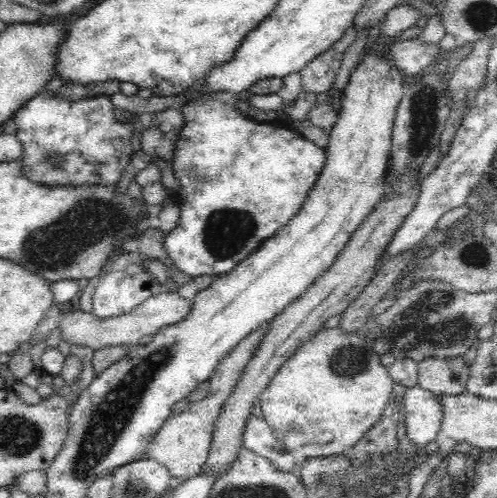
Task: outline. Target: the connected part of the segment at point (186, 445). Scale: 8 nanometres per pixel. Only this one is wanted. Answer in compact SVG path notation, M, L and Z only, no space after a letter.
M266 321L260 324L254 332L248 333L231 352L226 355L214 369L208 380L208 394L202 401L190 403L186 410L178 415L172 415L158 429L154 438L150 441L147 458L158 461L158 463L169 468L170 476L178 477L183 480L195 477L207 459L207 452L210 448L211 429L214 426L216 418L222 412L222 406L226 404L227 398L234 390L235 384L243 375L244 369L250 359L253 358L254 352L260 347L261 341L272 327L272 322Z

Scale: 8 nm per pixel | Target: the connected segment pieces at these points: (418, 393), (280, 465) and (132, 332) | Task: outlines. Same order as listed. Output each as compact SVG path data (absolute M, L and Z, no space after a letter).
M414 384L405 391L406 434L410 442L424 447L435 440L443 420L439 395Z
M250 416L243 430L243 447L270 459L270 462L282 472L295 470L297 457L285 450L273 435L270 426L260 418Z
M164 291L161 294L148 298L148 300L144 300L132 312L114 319L95 319L88 312L64 311L58 327L62 332L63 340L70 343L70 345L87 346L96 352L106 348L106 346L133 346L142 343L146 339L154 337L162 328L173 326L172 324L185 320L192 308L192 301L185 300L177 293Z

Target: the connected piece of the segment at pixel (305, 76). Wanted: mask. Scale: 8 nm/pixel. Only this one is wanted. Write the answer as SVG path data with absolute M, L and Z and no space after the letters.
M350 26L326 52L322 52L311 62L308 62L299 72L301 76L302 90L320 94L333 88L336 74L338 74L342 57L346 48L356 40L358 32Z

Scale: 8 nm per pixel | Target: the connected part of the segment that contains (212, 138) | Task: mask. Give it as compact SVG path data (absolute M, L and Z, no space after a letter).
M222 92L181 109L184 127L172 158L173 174L181 185L177 199L180 220L163 238L172 263L193 278L203 275L217 278L230 273L265 240L285 227L297 215L325 165L325 149L293 129L274 127L270 122L260 123L242 115L234 107L234 97Z

